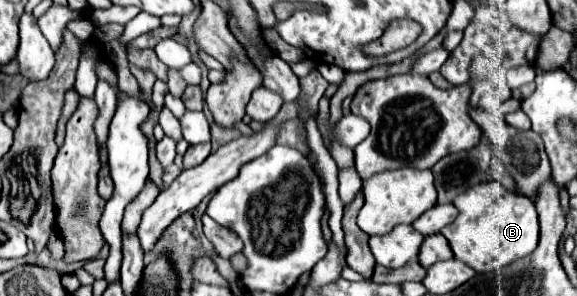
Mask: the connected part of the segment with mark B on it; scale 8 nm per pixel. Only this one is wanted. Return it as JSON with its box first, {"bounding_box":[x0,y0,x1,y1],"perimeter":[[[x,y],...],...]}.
{"bounding_box":[440,181,539,273],"perimeter":[[[488,181],[488,183],[480,183],[478,187],[470,187],[470,191],[466,191],[466,195],[458,195],[458,199],[454,199],[454,205],[458,207],[458,219],[450,225],[446,225],[440,233],[448,239],[450,249],[454,251],[454,257],[468,263],[476,273],[490,273],[490,271],[498,271],[502,267],[508,267],[510,263],[528,257],[539,241],[539,220],[534,201],[526,195],[508,191],[502,183],[498,181]]]}

